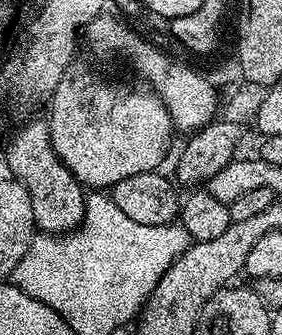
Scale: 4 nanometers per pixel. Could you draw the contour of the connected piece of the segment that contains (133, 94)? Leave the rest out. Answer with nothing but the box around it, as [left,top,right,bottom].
[46,59,174,191]

